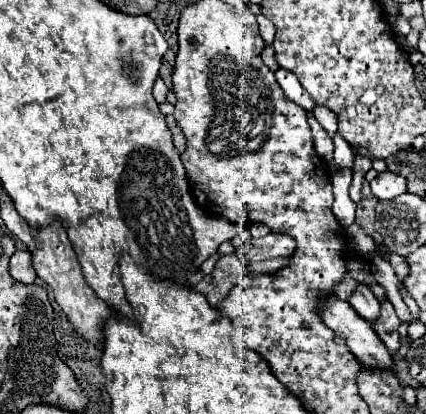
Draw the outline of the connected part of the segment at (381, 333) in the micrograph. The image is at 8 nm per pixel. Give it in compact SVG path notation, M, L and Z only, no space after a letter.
M381 300L381 310L379 310L379 316L375 318L375 322L371 324L373 330L377 332L377 336L381 338L381 342L389 348L389 352L397 352L399 346L401 346L401 340L399 340L399 318L395 318L395 312L393 312L393 306L389 300Z

